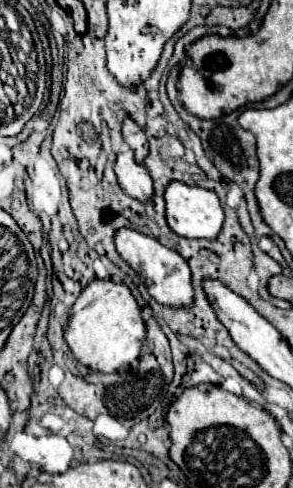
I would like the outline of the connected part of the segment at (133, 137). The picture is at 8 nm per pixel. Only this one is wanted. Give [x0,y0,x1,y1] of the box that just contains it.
[123,118,149,164]

